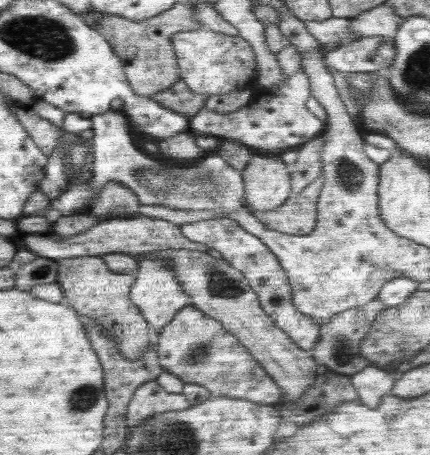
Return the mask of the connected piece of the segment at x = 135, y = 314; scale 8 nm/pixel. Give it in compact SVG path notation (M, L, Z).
M101 255L58 260L57 283L61 286L65 299L69 299L69 305L75 307L77 313L95 319L103 333L117 345L118 353L129 361L141 359L149 345L154 347L151 327L145 321L139 307L133 305L130 299L130 289L135 283L135 277L137 272L109 271Z

